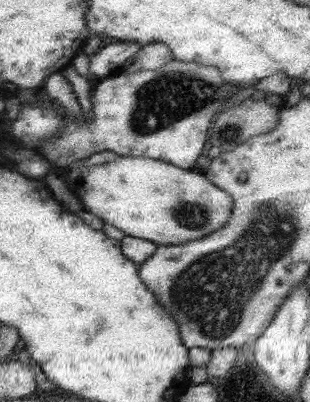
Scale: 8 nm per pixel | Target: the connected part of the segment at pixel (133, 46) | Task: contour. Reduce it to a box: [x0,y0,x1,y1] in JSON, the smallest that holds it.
[88,41,140,77]

